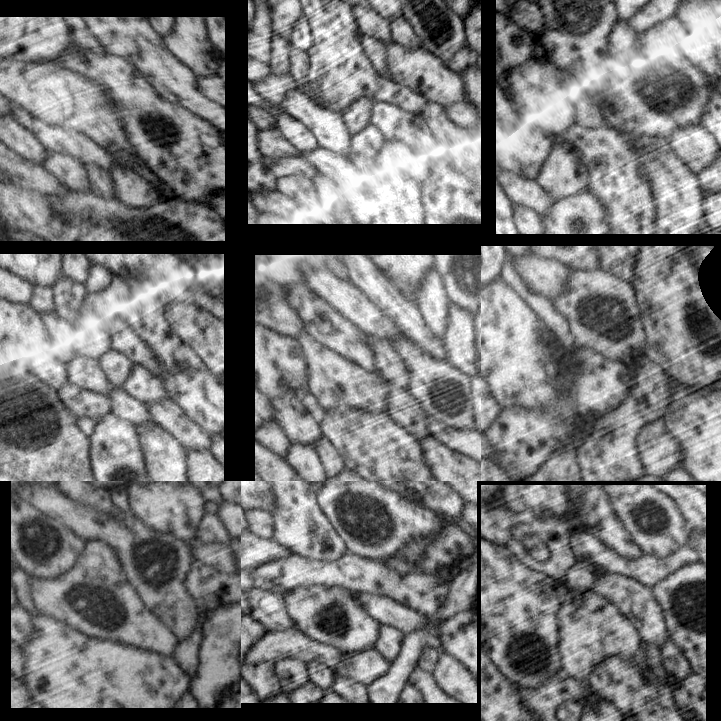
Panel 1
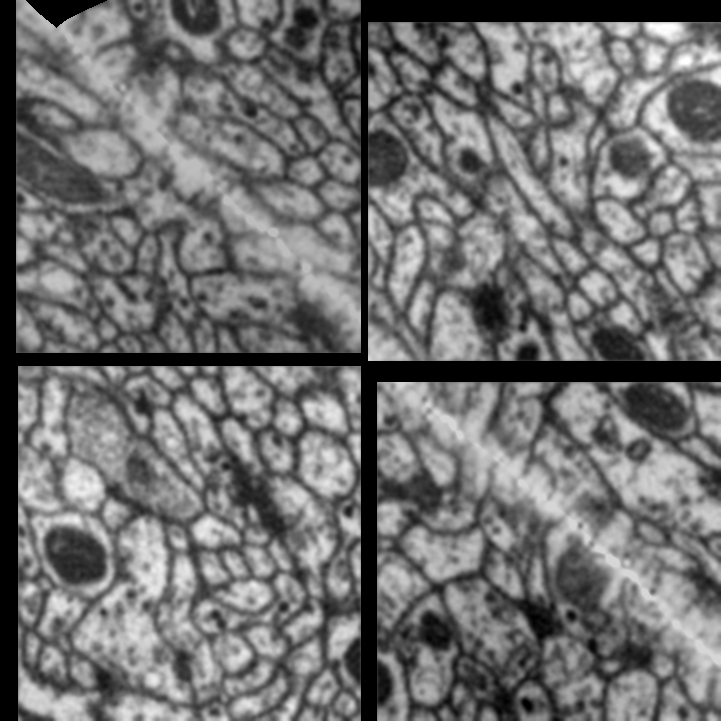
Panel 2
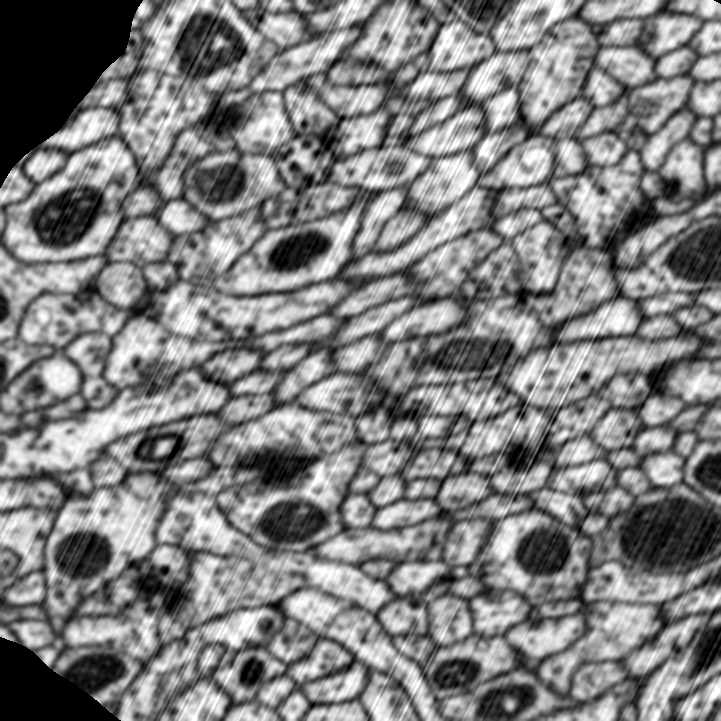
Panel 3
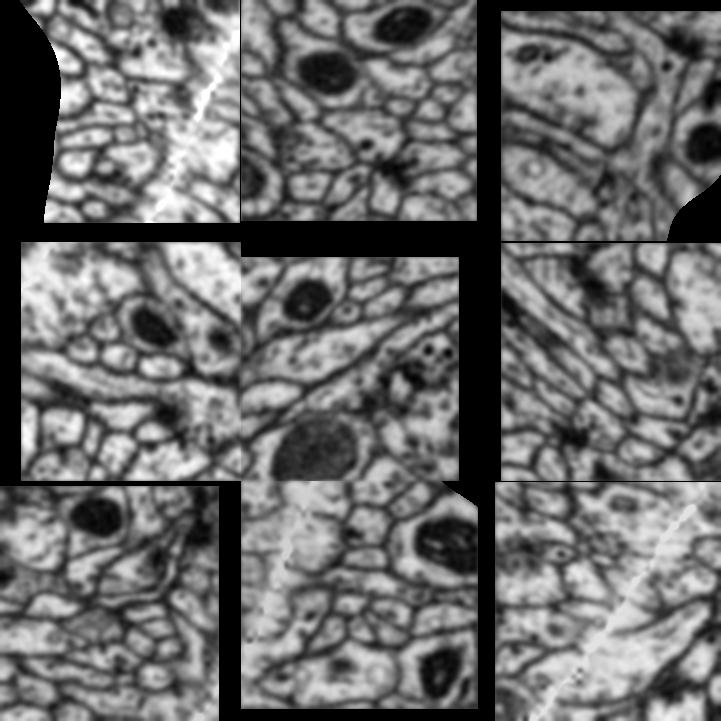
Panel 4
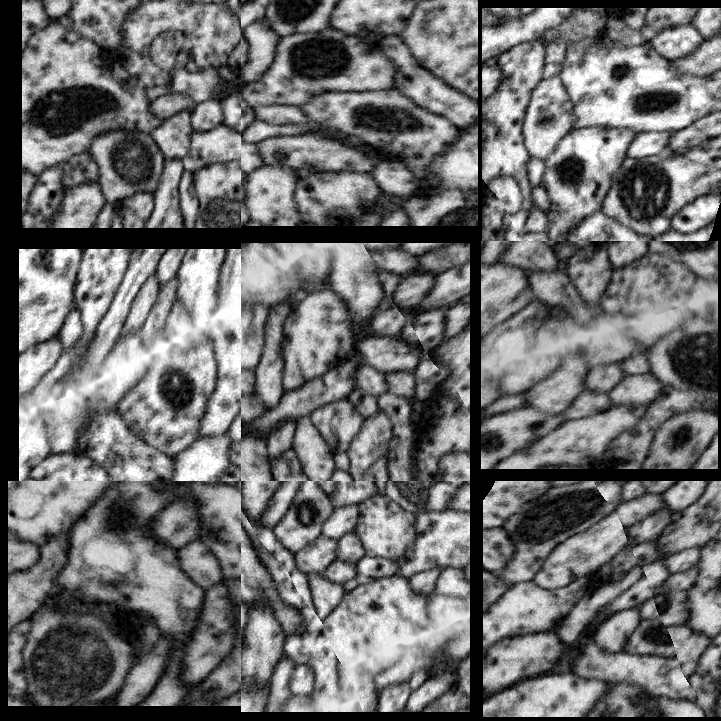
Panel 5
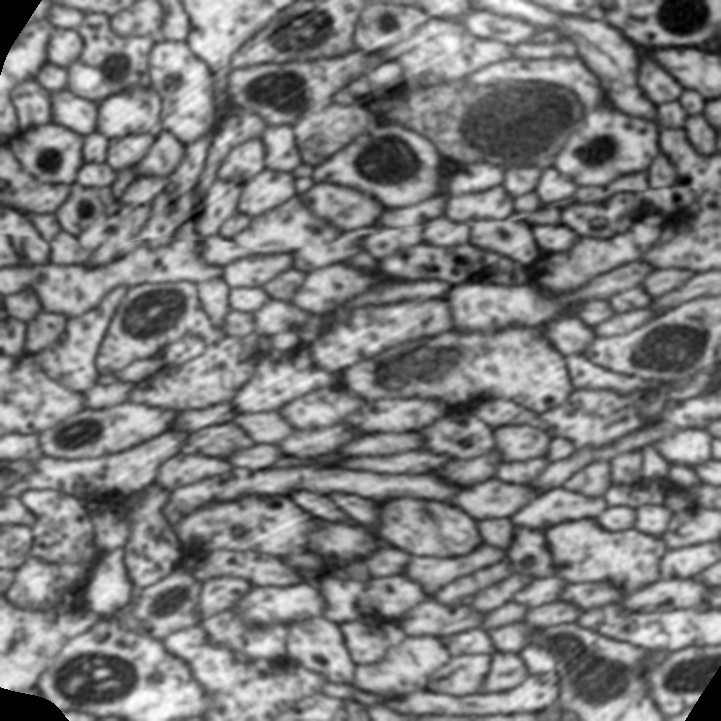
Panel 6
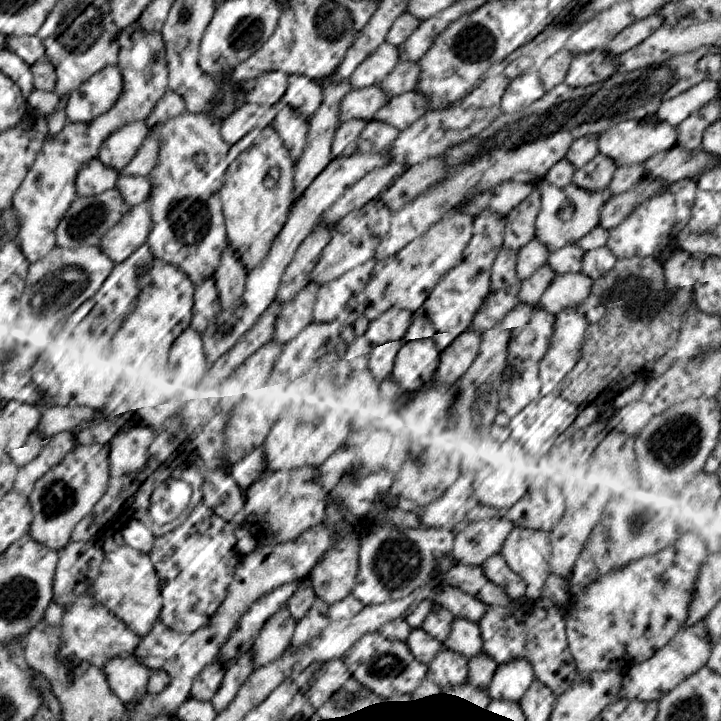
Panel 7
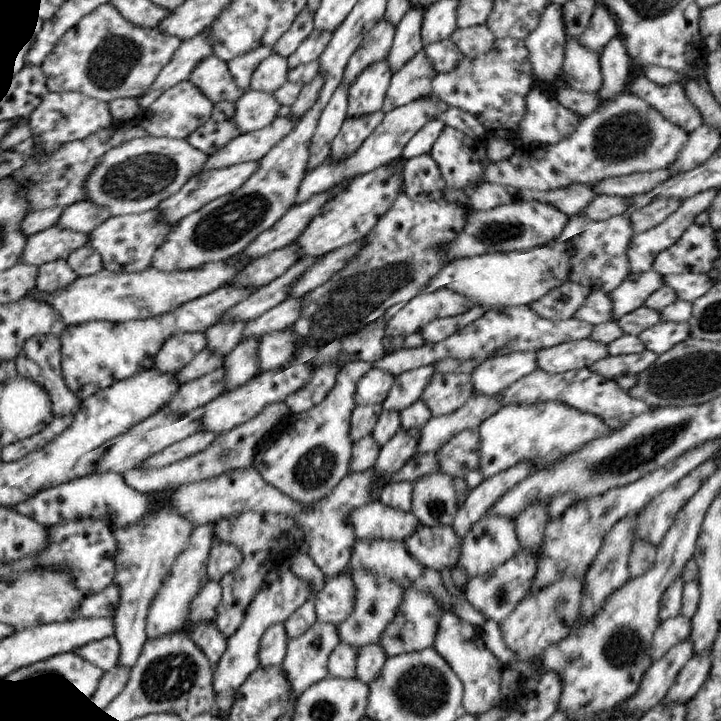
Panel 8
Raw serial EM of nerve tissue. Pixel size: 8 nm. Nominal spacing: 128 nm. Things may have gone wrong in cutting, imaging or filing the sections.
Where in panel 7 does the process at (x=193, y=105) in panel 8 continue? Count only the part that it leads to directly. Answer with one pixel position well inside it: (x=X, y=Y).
(x=94, y=178)

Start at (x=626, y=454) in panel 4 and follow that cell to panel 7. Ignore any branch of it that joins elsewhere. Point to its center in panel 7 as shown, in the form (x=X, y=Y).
(x=317, y=156)

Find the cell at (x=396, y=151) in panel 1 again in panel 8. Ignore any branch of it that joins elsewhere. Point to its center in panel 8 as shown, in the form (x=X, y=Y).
(x=368, y=92)

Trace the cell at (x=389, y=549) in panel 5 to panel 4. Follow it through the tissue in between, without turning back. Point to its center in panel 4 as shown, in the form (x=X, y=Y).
(x=519, y=577)

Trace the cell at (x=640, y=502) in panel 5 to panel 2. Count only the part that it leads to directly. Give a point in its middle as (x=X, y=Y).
(x=683, y=258)

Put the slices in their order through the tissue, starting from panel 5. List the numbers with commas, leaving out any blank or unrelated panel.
5, 4, 2, 7, 1, 6, 3, 8

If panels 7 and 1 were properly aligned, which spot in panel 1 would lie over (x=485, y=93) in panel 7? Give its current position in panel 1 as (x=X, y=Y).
(x=153, y=179)

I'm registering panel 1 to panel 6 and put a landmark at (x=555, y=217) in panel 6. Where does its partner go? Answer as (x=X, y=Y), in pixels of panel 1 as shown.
(x=70, y=296)

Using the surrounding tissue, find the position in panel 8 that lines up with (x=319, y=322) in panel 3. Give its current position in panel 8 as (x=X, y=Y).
(x=270, y=275)

